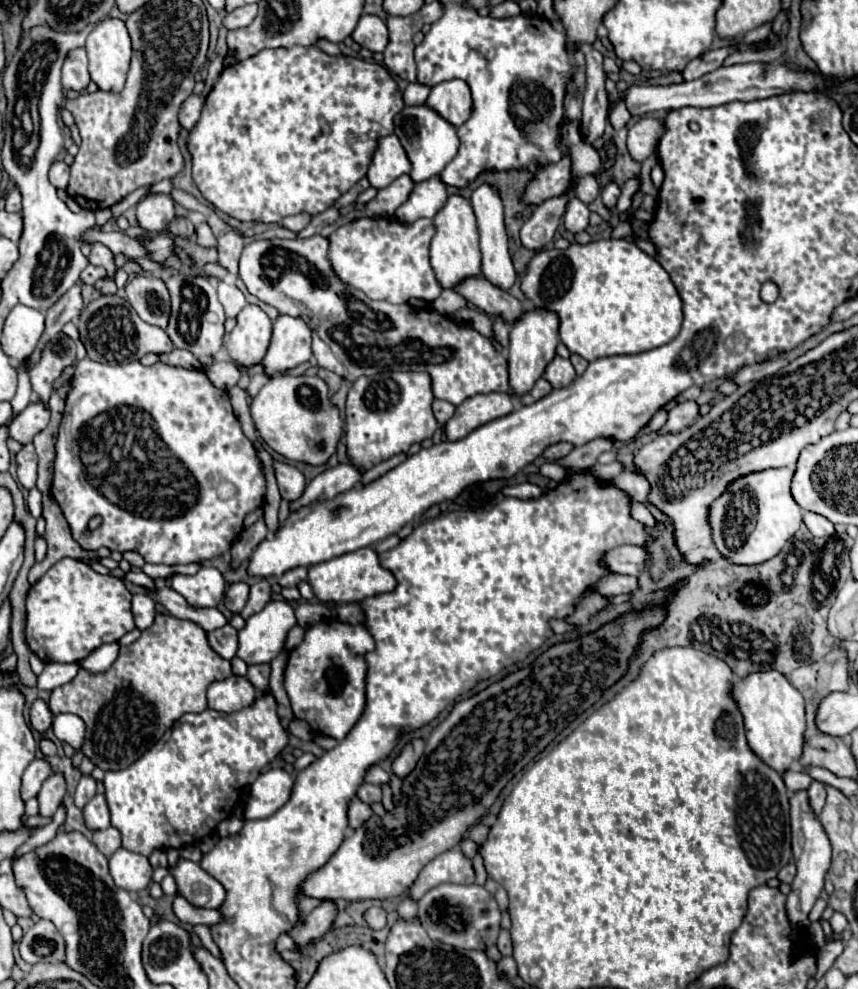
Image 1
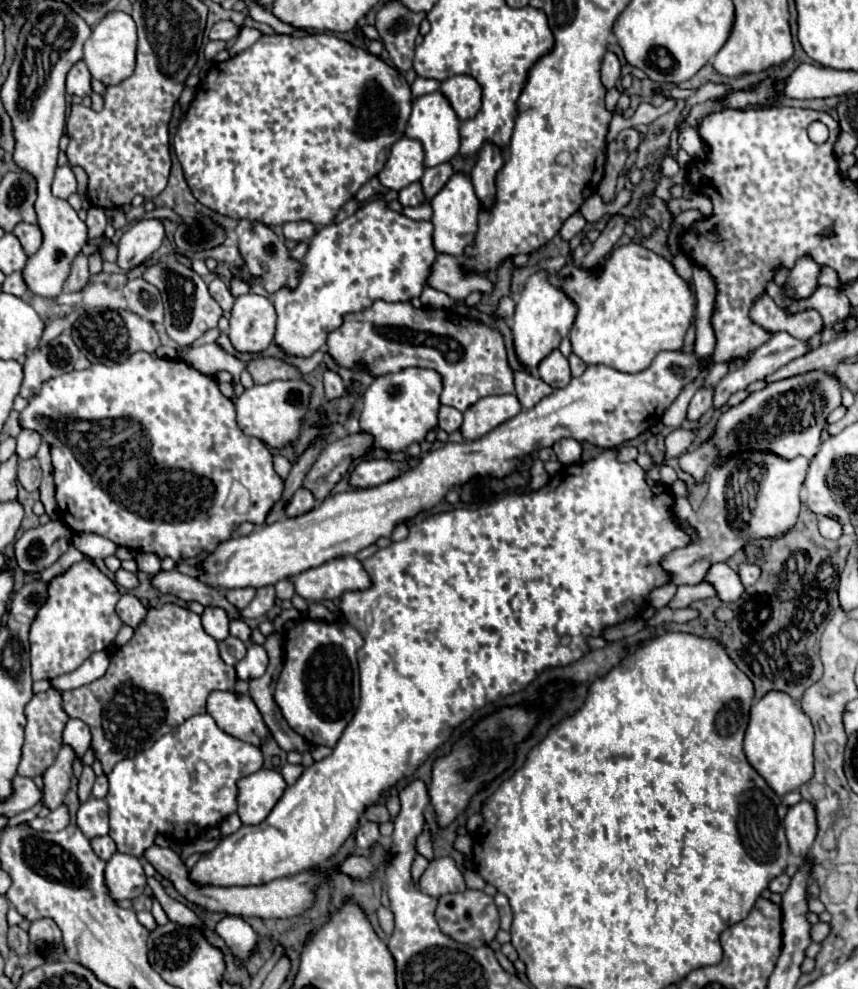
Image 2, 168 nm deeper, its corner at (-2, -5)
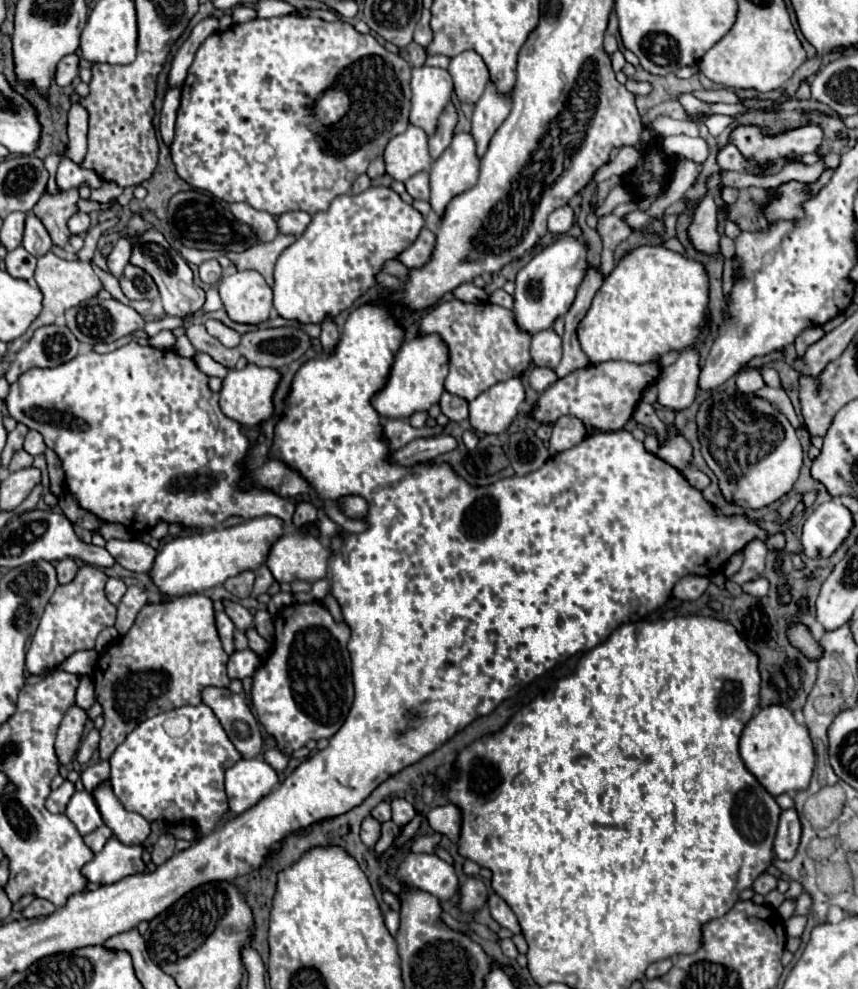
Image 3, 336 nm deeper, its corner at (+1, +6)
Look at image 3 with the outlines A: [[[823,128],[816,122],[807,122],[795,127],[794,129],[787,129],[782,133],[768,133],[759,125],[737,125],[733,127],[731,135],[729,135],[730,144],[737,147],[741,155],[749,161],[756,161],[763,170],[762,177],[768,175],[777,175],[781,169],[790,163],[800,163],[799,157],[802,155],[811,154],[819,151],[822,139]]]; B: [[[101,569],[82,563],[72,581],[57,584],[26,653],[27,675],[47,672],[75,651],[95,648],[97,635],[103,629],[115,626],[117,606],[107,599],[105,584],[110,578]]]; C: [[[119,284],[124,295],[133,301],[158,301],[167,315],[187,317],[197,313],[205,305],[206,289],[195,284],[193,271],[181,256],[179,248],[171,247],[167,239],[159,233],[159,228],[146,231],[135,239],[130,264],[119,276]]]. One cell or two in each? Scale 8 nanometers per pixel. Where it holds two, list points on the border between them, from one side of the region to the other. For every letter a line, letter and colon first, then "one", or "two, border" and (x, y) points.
A: one
B: one
C: two, border (130, 264), (139, 266), (152, 278), (159, 294), (158, 301)

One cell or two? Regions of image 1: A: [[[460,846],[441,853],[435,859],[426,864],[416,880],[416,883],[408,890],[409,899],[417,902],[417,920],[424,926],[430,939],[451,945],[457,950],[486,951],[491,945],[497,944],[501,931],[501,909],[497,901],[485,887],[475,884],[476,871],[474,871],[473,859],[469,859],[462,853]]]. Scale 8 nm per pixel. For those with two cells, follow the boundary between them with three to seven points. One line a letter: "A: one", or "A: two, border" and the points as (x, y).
A: two, border (474, 884), (442, 882), (434, 885), (418, 902)

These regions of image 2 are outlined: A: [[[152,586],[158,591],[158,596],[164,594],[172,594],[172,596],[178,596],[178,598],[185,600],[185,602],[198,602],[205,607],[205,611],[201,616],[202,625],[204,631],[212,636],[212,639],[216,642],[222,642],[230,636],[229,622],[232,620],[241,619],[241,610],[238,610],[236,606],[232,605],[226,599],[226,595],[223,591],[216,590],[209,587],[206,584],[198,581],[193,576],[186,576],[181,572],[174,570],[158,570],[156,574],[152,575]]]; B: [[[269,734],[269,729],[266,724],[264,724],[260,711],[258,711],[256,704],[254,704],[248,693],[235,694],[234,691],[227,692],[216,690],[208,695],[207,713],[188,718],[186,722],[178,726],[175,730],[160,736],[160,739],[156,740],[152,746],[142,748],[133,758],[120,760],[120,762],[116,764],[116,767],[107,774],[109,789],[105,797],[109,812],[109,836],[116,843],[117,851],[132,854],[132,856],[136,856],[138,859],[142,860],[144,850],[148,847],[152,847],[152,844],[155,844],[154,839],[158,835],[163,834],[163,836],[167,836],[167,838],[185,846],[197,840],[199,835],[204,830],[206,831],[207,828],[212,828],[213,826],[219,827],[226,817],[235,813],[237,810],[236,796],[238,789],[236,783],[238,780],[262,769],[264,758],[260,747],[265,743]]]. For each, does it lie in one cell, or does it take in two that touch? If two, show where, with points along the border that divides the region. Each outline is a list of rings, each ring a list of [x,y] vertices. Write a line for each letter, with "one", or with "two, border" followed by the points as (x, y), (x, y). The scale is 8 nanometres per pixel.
A: two, border (205, 607), (219, 607), (231, 620)
B: two, border (207, 712), (221, 729), (259, 747)

